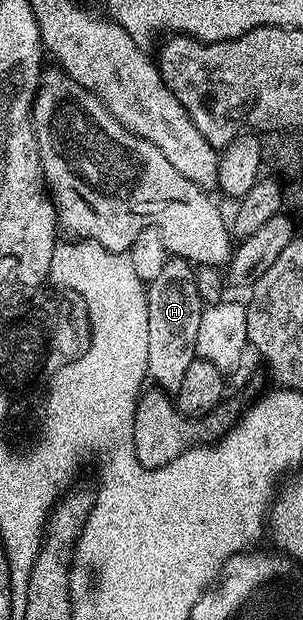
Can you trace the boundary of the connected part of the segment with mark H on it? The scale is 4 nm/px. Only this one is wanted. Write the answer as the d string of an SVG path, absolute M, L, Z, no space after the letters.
M169 257L158 278L146 288L148 376L159 389L175 394L190 362L196 359L196 344L204 303L198 294L191 261Z

